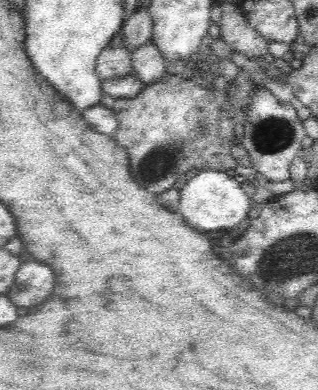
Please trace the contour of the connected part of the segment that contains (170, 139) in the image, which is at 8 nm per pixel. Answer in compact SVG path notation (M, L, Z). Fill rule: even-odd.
M240 71L232 83L224 89L215 90L212 86L195 85L191 79L182 78L182 75L166 73L160 81L145 85L142 92L133 99L116 100L111 108L118 120L114 138L118 145L126 148L130 158L130 171L138 185L160 195L166 189L176 187L174 183L178 181L178 177L190 169L200 169L200 171L214 169L224 173L230 173L236 169L238 163L230 155L234 129L242 125L242 119L245 121L250 97L260 85L256 85L252 76L245 71Z

